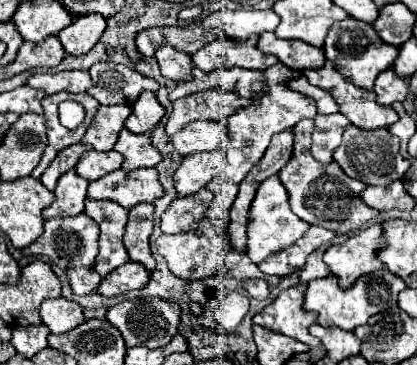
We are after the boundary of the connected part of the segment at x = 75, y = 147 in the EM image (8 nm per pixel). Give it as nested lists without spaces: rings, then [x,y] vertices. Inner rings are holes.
[[[72,144],[72,146],[68,146],[68,148],[60,150],[58,156],[52,160],[52,164],[50,164],[50,166],[46,168],[46,172],[42,174],[42,178],[40,178],[42,184],[44,184],[48,190],[54,190],[58,178],[60,178],[64,172],[72,170],[72,168],[78,164],[80,156],[82,156],[84,152],[88,152],[88,150],[90,150],[90,146],[86,146],[86,144]]]

